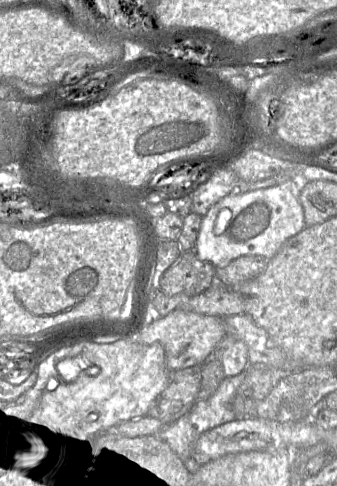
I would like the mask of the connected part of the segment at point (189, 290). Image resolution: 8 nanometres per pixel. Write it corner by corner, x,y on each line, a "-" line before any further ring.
194,251
182,255
163,273
160,291
166,295
194,296
216,282
216,268
198,258

